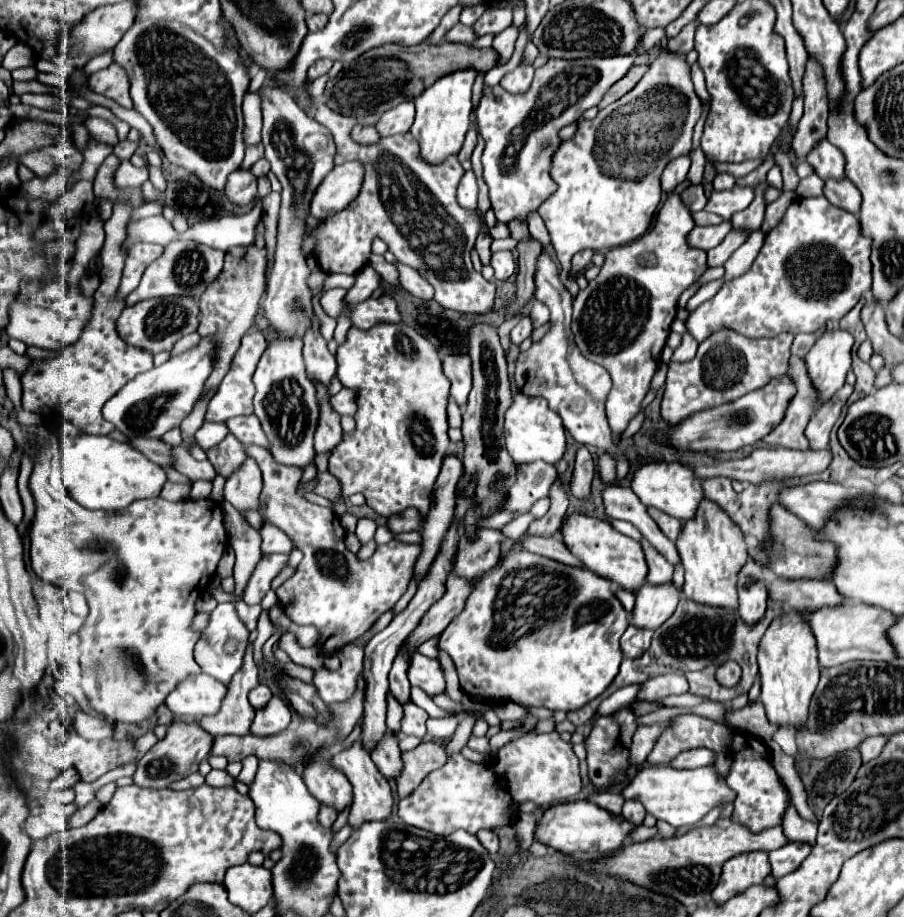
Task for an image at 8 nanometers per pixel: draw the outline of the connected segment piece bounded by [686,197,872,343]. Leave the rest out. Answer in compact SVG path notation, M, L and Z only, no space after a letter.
M826 197L794 199L794 203L786 209L786 215L782 217L782 221L766 235L764 245L762 245L758 257L754 259L752 267L750 267L744 275L734 277L734 279L730 279L730 281L724 281L724 285L720 287L720 291L718 291L712 299L708 299L708 301L702 303L696 311L692 311L690 317L686 319L686 329L688 329L688 333L690 333L698 343L706 341L714 331L718 331L718 329L722 329L722 327L730 327L730 329L734 329L734 331L738 331L738 333L742 333L742 335L746 335L746 337L776 337L776 335L780 335L782 331L788 331L788 333L816 333L816 331L822 331L822 329L826 329L826 323L828 323L828 321L840 321L840 319L858 303L858 299L862 297L862 293L872 287L870 249L872 249L872 241L868 241L868 237L862 235L860 219L858 219L856 215L852 215L852 213L840 209L840 207L830 205Z

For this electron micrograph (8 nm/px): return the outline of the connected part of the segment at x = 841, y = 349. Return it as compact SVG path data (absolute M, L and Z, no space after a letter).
M824 331L806 355L808 377L818 393L818 405L830 401L830 397L846 383L852 345L854 337L848 331Z

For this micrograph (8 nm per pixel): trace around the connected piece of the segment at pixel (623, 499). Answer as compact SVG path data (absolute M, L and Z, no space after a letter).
M620 483L602 485L602 501L604 501L608 517L630 521L632 525L640 529L642 537L646 537L672 565L680 561L674 543L668 541L664 533L660 533L658 525L646 513L646 505L636 497L636 493L632 493L630 487L622 487Z

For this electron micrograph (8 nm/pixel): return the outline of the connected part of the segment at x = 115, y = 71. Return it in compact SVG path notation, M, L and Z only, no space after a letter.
M112 63L110 67L102 69L102 71L96 71L88 77L88 83L90 83L90 89L108 97L108 99L114 99L118 105L126 107L126 109L132 109L134 103L130 99L130 81L128 81L128 73L124 73L124 67L122 65L116 65Z

